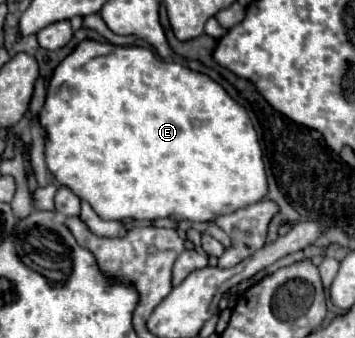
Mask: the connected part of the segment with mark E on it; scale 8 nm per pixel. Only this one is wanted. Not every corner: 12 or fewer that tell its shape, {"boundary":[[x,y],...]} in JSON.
{"boundary":[[83,41],[39,121],[101,219],[213,221],[267,195],[217,81]]}

